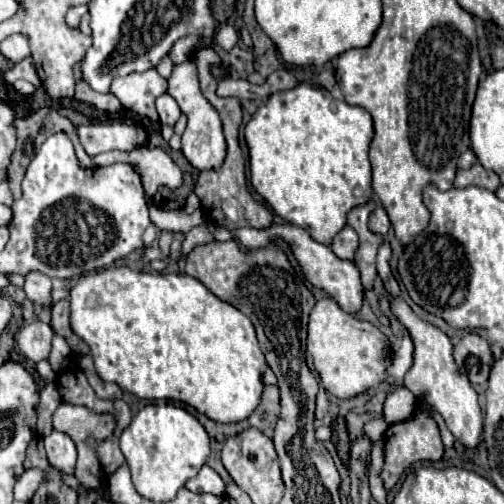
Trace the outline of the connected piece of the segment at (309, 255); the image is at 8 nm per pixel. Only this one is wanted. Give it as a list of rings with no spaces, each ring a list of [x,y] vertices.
[[[273,224],[269,228],[275,236],[275,240],[285,240],[295,256],[295,260],[299,262],[305,278],[315,286],[325,290],[345,312],[355,314],[361,308],[363,302],[363,286],[361,286],[361,278],[359,278],[359,270],[355,268],[355,264],[351,260],[341,260],[333,254],[333,250],[325,244],[315,242],[305,230],[293,226],[293,224]]]

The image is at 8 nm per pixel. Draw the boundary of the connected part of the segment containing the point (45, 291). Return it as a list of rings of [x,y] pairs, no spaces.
[[[27,272],[23,290],[31,302],[43,304],[43,306],[51,304],[51,278],[49,276],[41,272]]]

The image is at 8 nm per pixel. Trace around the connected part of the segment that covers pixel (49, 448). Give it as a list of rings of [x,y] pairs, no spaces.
[[[53,430],[51,436],[43,438],[43,442],[45,442],[47,460],[51,462],[51,466],[55,466],[67,474],[73,474],[75,462],[77,462],[77,448],[75,448],[73,440],[67,434]]]

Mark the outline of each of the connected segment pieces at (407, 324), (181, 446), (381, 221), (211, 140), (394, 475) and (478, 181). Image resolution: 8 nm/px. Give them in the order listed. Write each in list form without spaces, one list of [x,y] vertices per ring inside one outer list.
[[[393,296],[391,298],[391,312],[393,316],[403,324],[407,334],[413,340],[415,354],[413,354],[413,366],[405,374],[405,388],[409,388],[415,398],[425,396],[425,402],[433,406],[445,420],[447,428],[453,432],[455,438],[461,440],[461,444],[475,448],[479,444],[479,436],[483,432],[483,412],[477,400],[477,392],[469,384],[467,376],[459,372],[455,360],[453,360],[453,344],[439,328],[433,324],[423,322],[419,316],[413,314],[413,310],[403,302],[403,298]]]
[[[149,404],[121,434],[121,452],[131,468],[135,490],[153,500],[169,502],[177,496],[177,490],[201,470],[211,452],[209,434],[201,422],[185,408],[173,404]]]
[[[377,204],[377,208],[369,216],[369,230],[373,234],[387,234],[389,226],[391,226],[391,222],[389,222],[389,216],[387,216],[385,208],[381,204]]]
[[[187,60],[183,64],[175,64],[171,76],[167,78],[167,82],[169,82],[167,94],[177,100],[181,112],[189,118],[187,128],[183,132],[183,148],[181,148],[185,158],[197,170],[217,170],[225,160],[225,148],[227,148],[225,146],[225,136],[223,136],[223,126],[221,126],[219,114],[215,112],[215,108],[201,94],[195,62]]]
[[[427,406],[425,410],[415,412],[411,420],[393,424],[393,426],[385,432],[383,442],[385,442],[385,466],[383,466],[381,478],[383,478],[387,490],[391,490],[391,488],[397,484],[399,476],[403,474],[403,470],[409,468],[411,464],[421,462],[421,460],[437,462],[437,460],[441,460],[441,456],[443,456],[443,442],[441,442],[437,424],[435,424],[435,420],[431,418],[429,406]]]
[[[475,164],[469,170],[457,170],[457,178],[455,178],[457,188],[479,186],[479,188],[489,188],[491,192],[495,192],[499,184],[501,184],[499,176],[491,170],[485,170],[481,164]]]

